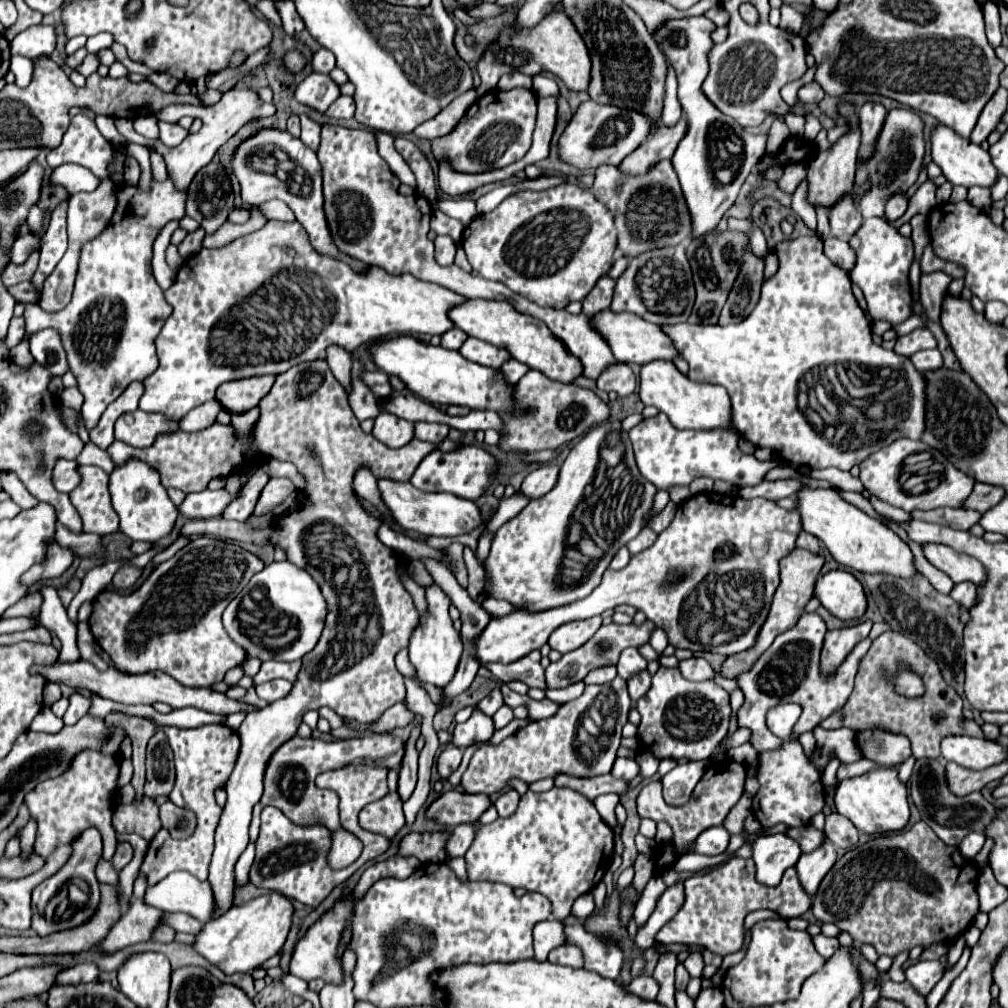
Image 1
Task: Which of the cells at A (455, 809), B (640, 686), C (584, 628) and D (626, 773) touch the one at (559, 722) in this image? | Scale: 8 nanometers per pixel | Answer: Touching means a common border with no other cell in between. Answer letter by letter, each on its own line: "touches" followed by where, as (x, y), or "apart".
A: touches (473, 793)
B: touches (629, 693)
C: apart
D: touches (612, 765)

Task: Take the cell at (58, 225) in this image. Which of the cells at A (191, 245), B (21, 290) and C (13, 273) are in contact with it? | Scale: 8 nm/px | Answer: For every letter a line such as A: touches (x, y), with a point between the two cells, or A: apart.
A: apart
B: touches (34, 288)
C: touches (37, 265)

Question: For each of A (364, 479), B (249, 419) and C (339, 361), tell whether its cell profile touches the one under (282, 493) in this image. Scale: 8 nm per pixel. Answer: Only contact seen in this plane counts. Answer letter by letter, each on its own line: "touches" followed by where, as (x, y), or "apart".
A: apart
B: apart
C: apart

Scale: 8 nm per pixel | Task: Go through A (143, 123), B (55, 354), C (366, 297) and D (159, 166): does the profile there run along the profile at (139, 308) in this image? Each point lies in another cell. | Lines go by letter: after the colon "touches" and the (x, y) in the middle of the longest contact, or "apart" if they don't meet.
A: apart
B: touches (60, 342)
C: touches (158, 335)
D: touches (158, 181)

